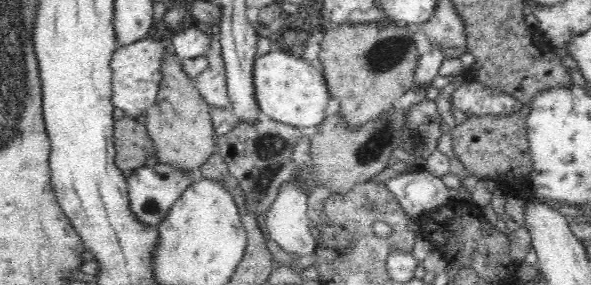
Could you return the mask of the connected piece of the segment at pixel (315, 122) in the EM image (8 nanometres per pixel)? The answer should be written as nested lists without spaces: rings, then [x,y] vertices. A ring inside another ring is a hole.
[[[271,49],[256,56],[253,76],[259,109],[274,121],[298,129],[319,127],[324,121],[331,97],[323,72],[309,61],[288,49]]]

